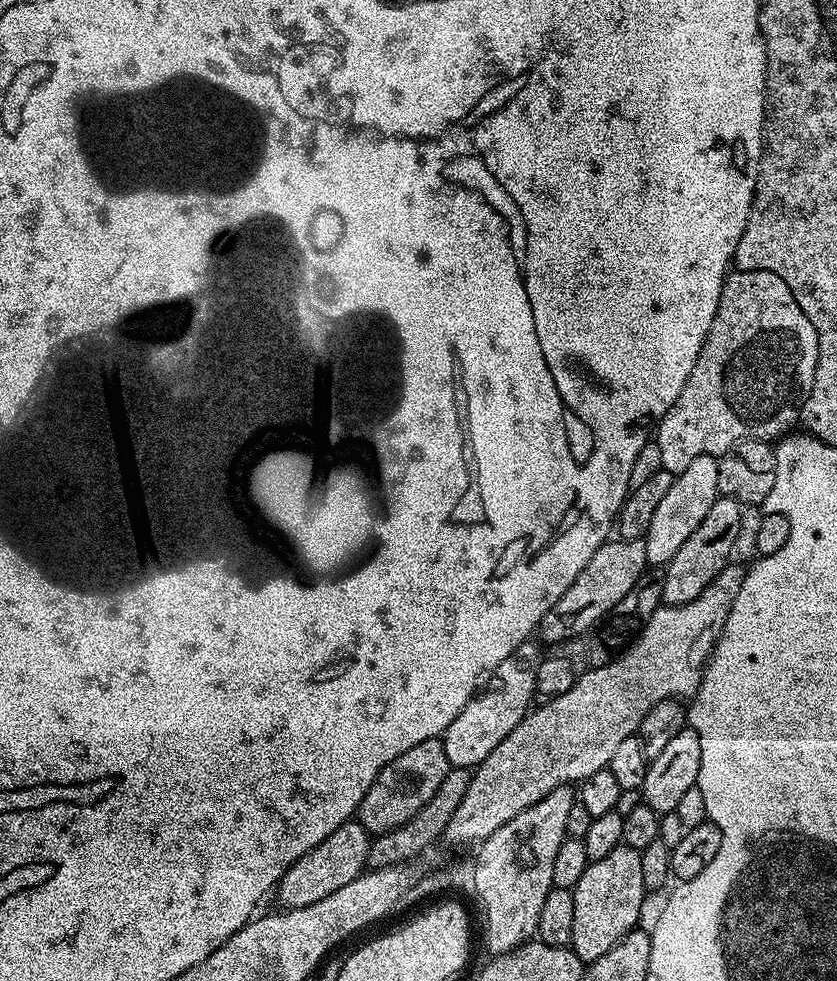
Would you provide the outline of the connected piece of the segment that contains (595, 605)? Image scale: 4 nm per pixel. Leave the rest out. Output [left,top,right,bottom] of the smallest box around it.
[538,539,648,646]

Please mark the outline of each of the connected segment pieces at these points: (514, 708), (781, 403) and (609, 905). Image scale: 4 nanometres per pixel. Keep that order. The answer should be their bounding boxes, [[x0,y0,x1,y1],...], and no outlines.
[[442,638,542,769],[720,324,818,441],[571,846,646,964]]

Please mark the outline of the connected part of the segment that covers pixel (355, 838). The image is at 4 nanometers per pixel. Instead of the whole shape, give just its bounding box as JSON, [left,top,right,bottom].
[274,822,370,909]

